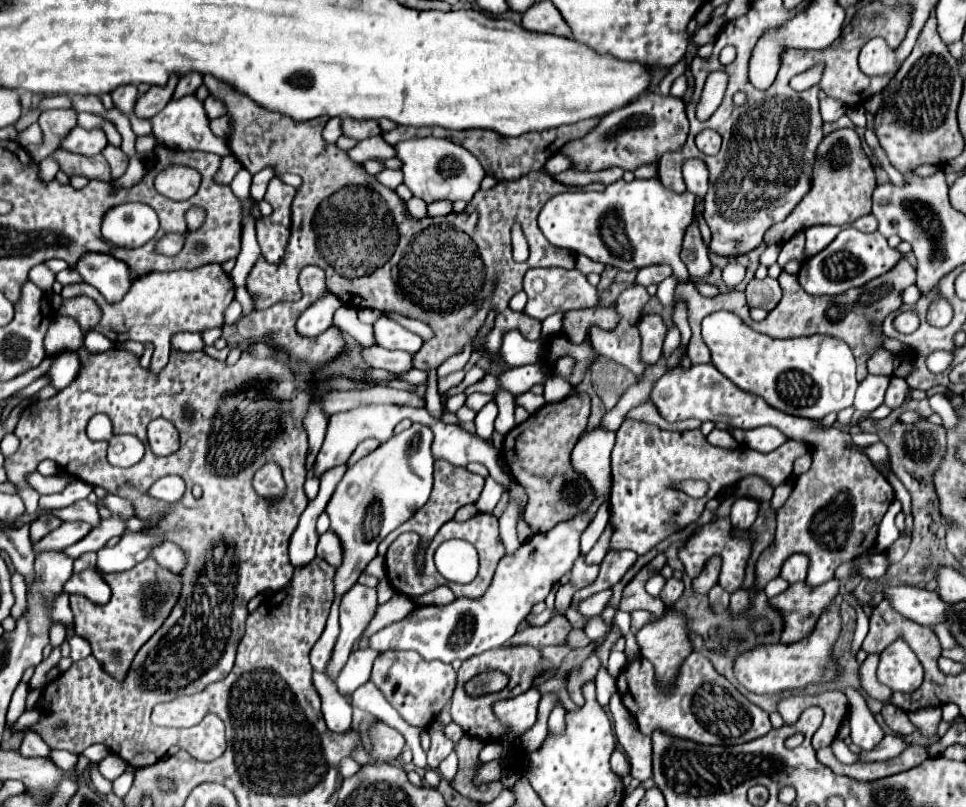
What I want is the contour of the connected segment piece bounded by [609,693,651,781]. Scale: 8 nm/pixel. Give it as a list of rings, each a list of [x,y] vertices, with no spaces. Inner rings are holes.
[[[617,693],[609,701],[609,711],[613,715],[616,739],[629,757],[631,777],[647,781],[651,777],[651,739],[637,731]]]

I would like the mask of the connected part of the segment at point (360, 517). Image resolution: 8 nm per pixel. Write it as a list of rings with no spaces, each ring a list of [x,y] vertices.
[[[413,423],[347,469],[325,507],[331,519],[329,529],[339,537],[343,547],[343,565],[335,569],[333,579],[335,595],[345,595],[377,555],[377,545],[427,503],[433,487],[431,443],[431,429]]]

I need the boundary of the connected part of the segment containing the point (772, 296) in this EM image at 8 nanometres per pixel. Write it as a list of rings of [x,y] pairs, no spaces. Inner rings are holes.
[[[765,277],[763,281],[759,279],[751,279],[747,283],[747,303],[749,307],[761,307],[761,309],[775,309],[779,299],[781,299],[781,287],[779,287],[779,281],[777,279],[771,279],[771,277]]]

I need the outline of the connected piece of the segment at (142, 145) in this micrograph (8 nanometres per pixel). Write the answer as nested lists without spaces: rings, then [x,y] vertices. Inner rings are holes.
[[[153,134],[137,137],[135,142],[135,149],[139,153],[152,151],[154,150],[155,146],[156,139]]]

